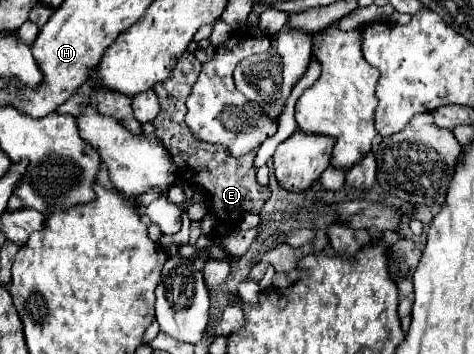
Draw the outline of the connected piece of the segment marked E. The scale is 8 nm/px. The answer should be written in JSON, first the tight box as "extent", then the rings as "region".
{"extent":[152,52,270,234],"region":[[[184,52],[178,58],[178,64],[174,66],[172,74],[152,88],[160,102],[160,112],[152,120],[152,124],[154,124],[154,134],[164,144],[164,148],[172,156],[174,164],[178,166],[178,176],[186,182],[194,182],[198,188],[202,188],[210,196],[208,208],[216,218],[214,234],[230,234],[234,230],[236,222],[240,222],[240,218],[244,214],[248,214],[248,212],[260,214],[264,202],[270,196],[270,190],[256,182],[256,168],[254,168],[256,152],[234,158],[222,144],[208,144],[208,142],[194,138],[188,124],[184,122],[184,116],[186,116],[184,102],[186,102],[192,86],[198,80],[200,66],[202,64],[194,58],[194,54]]]}

